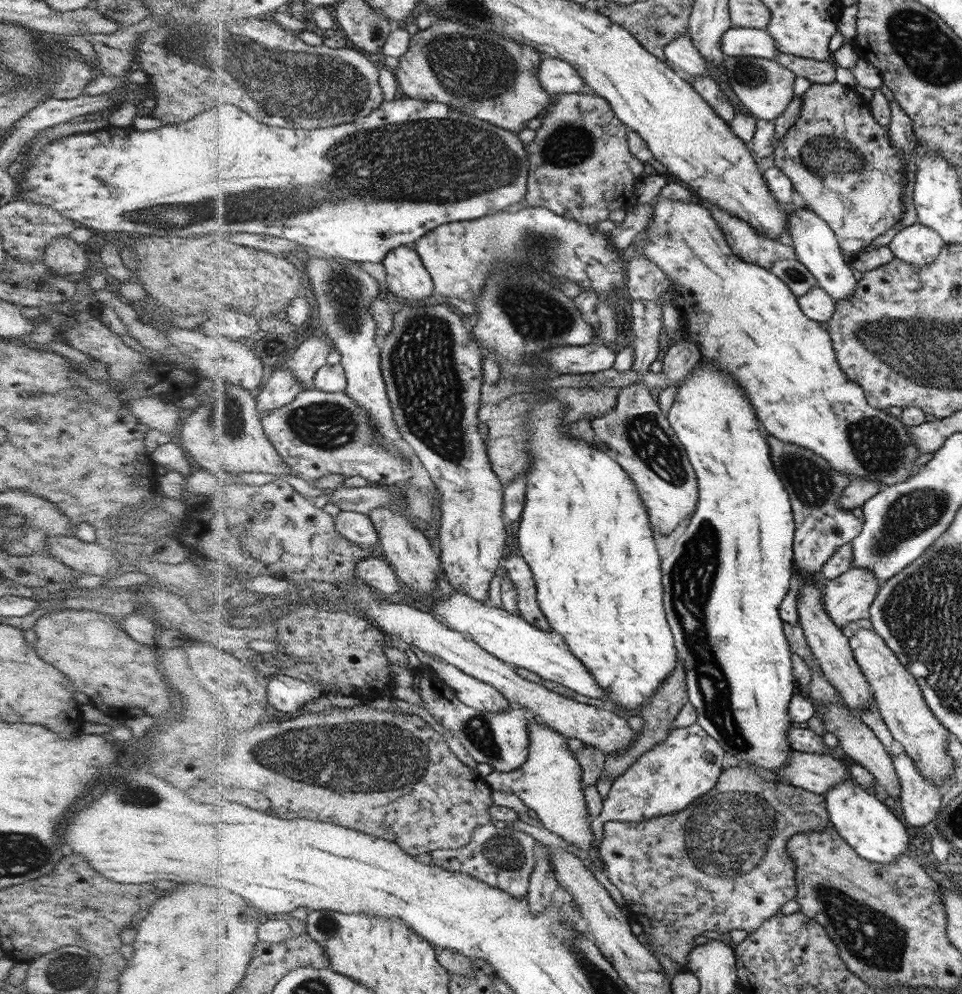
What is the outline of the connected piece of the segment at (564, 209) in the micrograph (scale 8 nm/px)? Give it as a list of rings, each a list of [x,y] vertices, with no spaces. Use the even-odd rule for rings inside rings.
[[[589,91],[566,93],[553,98],[550,110],[542,118],[542,126],[536,130],[536,138],[525,148],[530,163],[525,194],[528,204],[591,225],[608,219],[612,210],[634,207],[637,202],[634,186],[644,172],[644,164],[632,154],[629,144],[626,144],[625,122],[617,118],[609,101]]]

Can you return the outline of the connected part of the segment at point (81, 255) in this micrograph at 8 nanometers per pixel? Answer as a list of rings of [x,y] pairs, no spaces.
[[[66,234],[65,238],[57,236],[46,246],[43,257],[46,267],[50,267],[56,274],[80,274],[89,268],[87,260],[87,250],[85,245],[78,244]]]

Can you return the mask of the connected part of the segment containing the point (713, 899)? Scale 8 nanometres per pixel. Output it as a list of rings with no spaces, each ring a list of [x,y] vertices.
[[[746,766],[730,767],[723,771],[712,791],[699,796],[694,802],[683,811],[668,813],[664,816],[652,817],[642,822],[620,822],[608,821],[604,823],[603,840],[599,846],[599,853],[604,861],[605,872],[608,880],[617,885],[624,899],[627,900],[628,910],[635,922],[640,924],[646,931],[648,940],[660,954],[670,956],[672,960],[687,968],[687,956],[693,950],[693,938],[702,935],[706,930],[716,930],[722,934],[732,930],[746,930],[751,933],[758,928],[765,920],[776,915],[786,902],[797,896],[797,879],[793,858],[789,855],[788,842],[790,838],[801,832],[817,831],[832,824],[830,812],[827,809],[827,800],[824,795],[814,794],[805,788],[798,788],[794,785],[784,784],[780,781],[769,779],[762,773]]]

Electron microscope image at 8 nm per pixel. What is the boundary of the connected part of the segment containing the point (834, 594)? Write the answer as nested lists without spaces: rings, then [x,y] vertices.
[[[858,567],[823,581],[822,602],[826,614],[838,628],[847,624],[855,626],[856,622],[869,619],[870,607],[881,585],[870,569]]]

